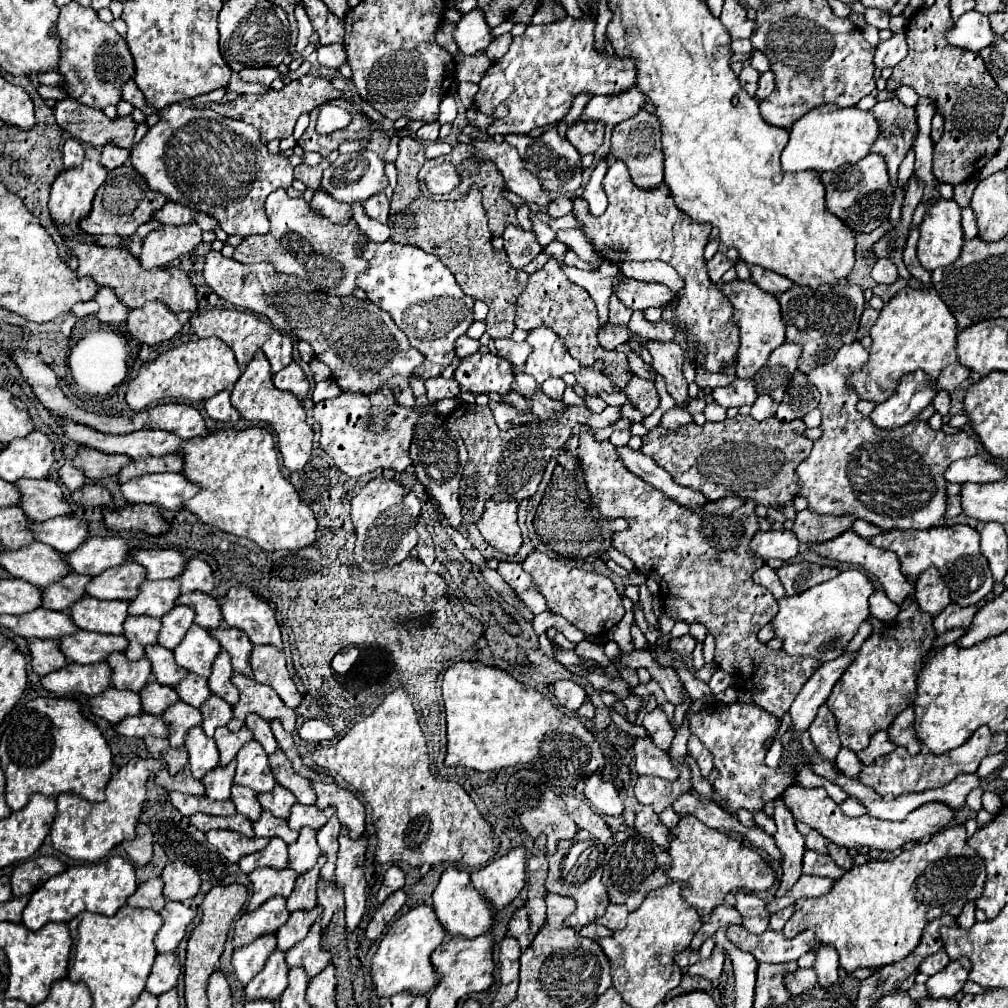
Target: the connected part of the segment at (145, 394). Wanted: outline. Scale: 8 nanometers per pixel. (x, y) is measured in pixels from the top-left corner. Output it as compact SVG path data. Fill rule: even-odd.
M198 339L198 341L188 341L176 349L170 349L156 357L150 363L144 363L136 375L136 379L128 385L126 391L126 403L132 411L142 411L148 405L168 399L168 397L180 397L180 399L190 399L190 401L204 401L206 399L206 413L214 421L228 421L236 423L240 419L240 413L232 407L230 403L230 391L234 389L234 383L242 375L236 357L232 349L216 339Z

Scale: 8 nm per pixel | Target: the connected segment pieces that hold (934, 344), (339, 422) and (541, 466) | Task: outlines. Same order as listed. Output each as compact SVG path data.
M904 287L880 311L880 317L870 329L874 341L870 359L848 379L848 385L858 391L860 399L882 403L894 395L896 383L906 373L922 369L936 379L946 365L956 361L956 333L956 319L934 287Z
M380 385L380 389L370 395L340 393L336 399L322 401L312 409L314 421L318 421L322 429L320 447L334 459L336 467L350 477L360 477L374 469L404 471L412 463L408 449L414 437L416 421L426 413L436 415L436 407L404 407L396 401L388 385Z
M460 403L448 415L446 425L460 433L468 449L468 463L466 463L466 469L462 471L462 485L460 485L460 505L462 505L464 523L476 523L488 499L522 501L526 497L532 497L542 481L546 465L552 459L552 453L564 447L576 423L590 423L594 427L606 427L618 419L620 419L618 407L608 407L604 413L594 417L594 413L588 407L572 405L560 419L552 423L538 421L538 423L524 425L518 429L500 431L488 407Z

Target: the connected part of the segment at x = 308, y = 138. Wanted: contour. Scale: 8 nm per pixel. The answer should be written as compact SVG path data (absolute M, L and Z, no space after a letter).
M314 109L314 111L310 113L310 125L308 125L308 129L305 130L304 134L298 141L298 145L302 147L304 151L319 152L318 135L315 131L316 119L318 119L318 113L320 113L320 109Z

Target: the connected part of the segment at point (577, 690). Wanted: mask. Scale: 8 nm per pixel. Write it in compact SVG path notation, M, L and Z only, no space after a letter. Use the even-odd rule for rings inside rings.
M556 681L554 683L554 697L558 703L570 711L576 711L586 701L586 691L574 681Z

